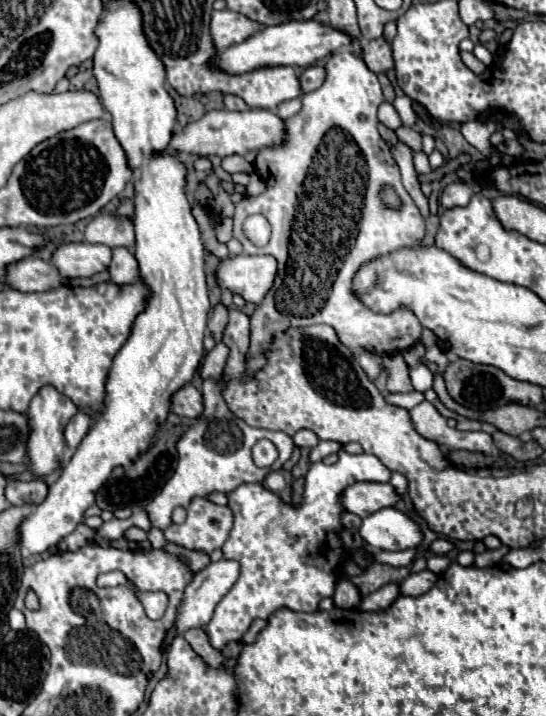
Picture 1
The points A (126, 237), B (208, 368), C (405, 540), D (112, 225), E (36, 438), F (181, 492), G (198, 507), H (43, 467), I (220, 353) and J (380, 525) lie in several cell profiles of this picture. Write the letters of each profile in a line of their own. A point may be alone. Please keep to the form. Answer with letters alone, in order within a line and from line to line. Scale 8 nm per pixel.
A D
B I
C J
E H
F
G

